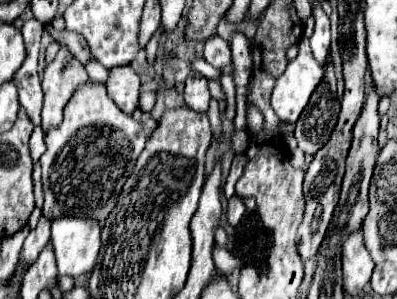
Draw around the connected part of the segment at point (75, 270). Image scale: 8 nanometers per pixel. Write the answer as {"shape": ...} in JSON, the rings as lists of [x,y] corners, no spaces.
{"shape":[[[62,217],[52,223],[50,241],[56,253],[58,275],[80,277],[94,269],[100,251],[100,225],[94,219]]]}

